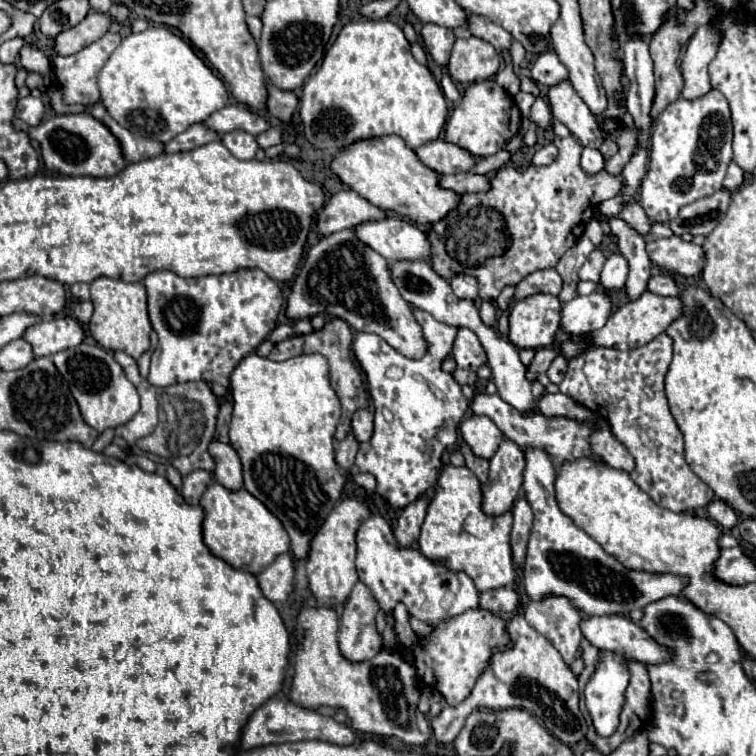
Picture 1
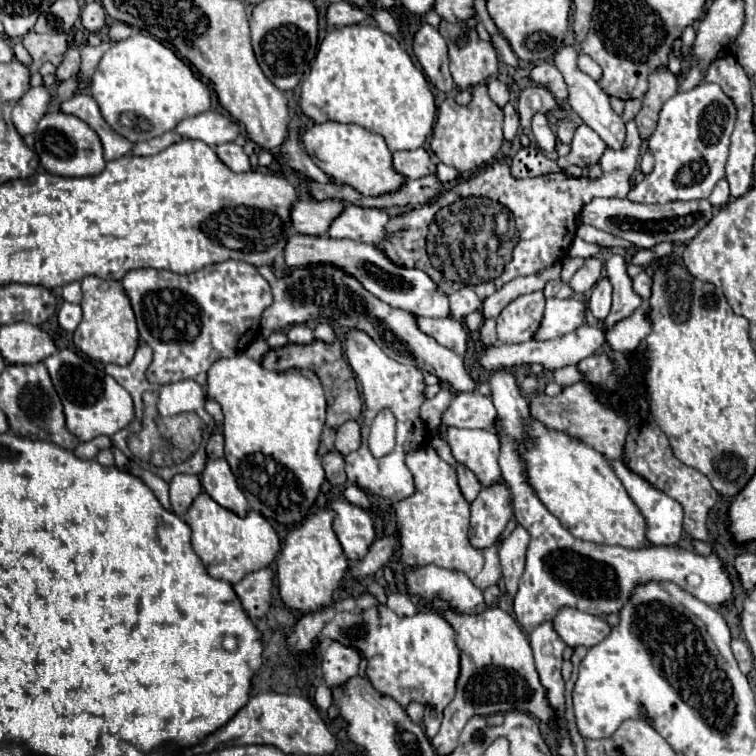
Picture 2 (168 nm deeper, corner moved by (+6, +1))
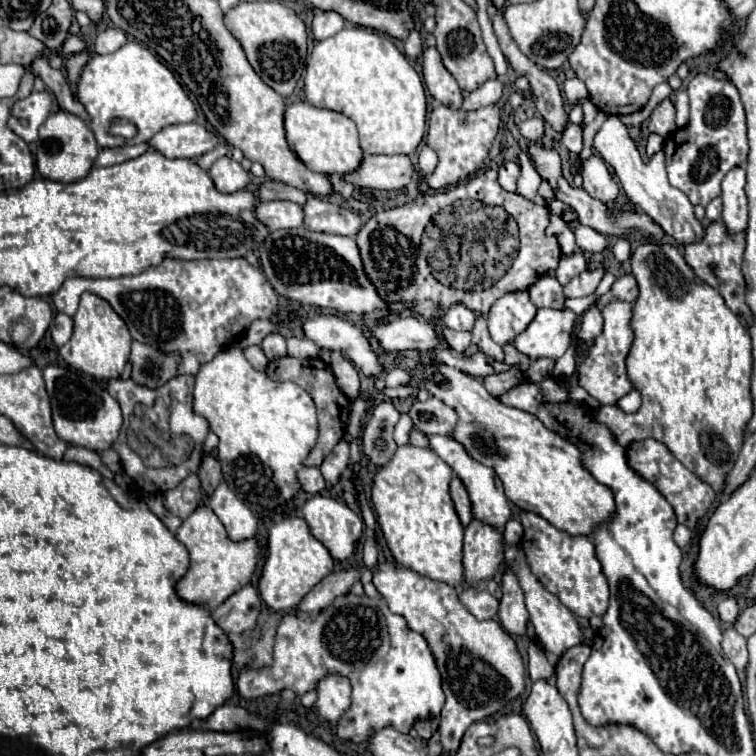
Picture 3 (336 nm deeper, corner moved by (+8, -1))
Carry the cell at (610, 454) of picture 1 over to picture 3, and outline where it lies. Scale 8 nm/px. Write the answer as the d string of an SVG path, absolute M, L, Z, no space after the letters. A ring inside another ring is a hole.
M642 244L634 250L630 262L632 274L638 280L640 296L634 302L634 342L626 358L626 368L632 386L642 394L642 406L636 414L626 414L616 406L600 406L590 410L590 416L598 424L604 424L620 446L646 438L660 440L688 470L720 494L726 486L728 472L736 464L746 426L752 418L750 334L742 326L740 318L724 304L722 294L690 270L678 248L670 244Z

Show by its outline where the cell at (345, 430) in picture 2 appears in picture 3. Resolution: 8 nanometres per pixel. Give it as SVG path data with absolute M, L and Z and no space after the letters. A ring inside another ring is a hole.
M342 438L342 440L334 446L334 450L324 458L324 462L322 462L322 466L320 466L320 470L322 470L322 474L324 474L326 482L328 482L328 488L338 480L338 476L342 474L344 468L348 468L348 464L350 464L350 446L348 446L348 442Z

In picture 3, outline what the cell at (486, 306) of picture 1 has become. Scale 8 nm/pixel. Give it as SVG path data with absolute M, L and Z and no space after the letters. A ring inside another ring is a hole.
M444 328L444 340L448 342L450 348L464 352L472 342L472 332L458 332L458 330Z

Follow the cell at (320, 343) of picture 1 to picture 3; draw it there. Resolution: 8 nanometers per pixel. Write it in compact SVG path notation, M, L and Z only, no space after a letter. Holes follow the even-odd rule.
M284 356L284 358L276 358L268 364L266 374L270 378L276 378L278 382L296 382L298 386L304 386L304 390L308 390L308 394L312 396L312 400L316 402L318 408L318 424L320 424L320 434L318 434L318 442L312 448L310 456L306 458L306 466L320 466L322 460L332 452L332 448L336 446L336 442L344 436L346 432L346 424L348 424L348 414L350 414L350 400L346 398L346 394L340 390L340 386L336 384L334 372L330 368L328 362L324 362L322 358L292 358L292 356Z

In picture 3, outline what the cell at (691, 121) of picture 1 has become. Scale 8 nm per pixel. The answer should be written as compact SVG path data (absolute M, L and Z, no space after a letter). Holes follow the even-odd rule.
M696 74L688 82L686 92L690 98L690 122L672 132L662 150L670 184L682 190L692 204L706 206L712 198L720 196L720 182L726 172L746 162L746 114L736 86L728 80L716 80L710 74Z

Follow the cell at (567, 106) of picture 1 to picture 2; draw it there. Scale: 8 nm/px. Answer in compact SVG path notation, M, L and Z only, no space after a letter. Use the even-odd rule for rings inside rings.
M582 124L580 128L576 128L572 150L568 156L562 158L562 166L580 166L580 168L594 166L600 162L604 150L606 144L600 140L600 136L586 124Z

